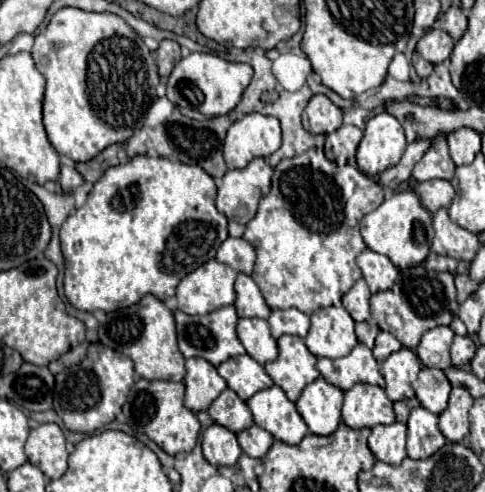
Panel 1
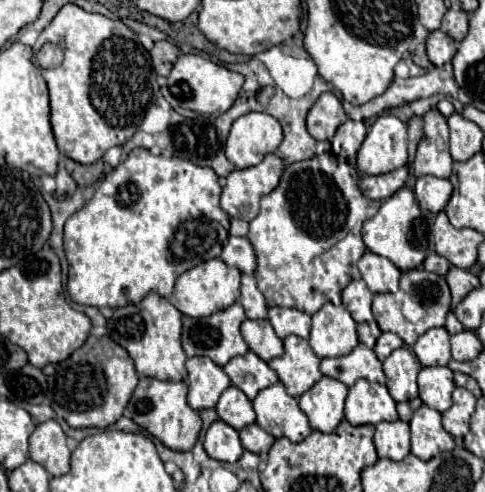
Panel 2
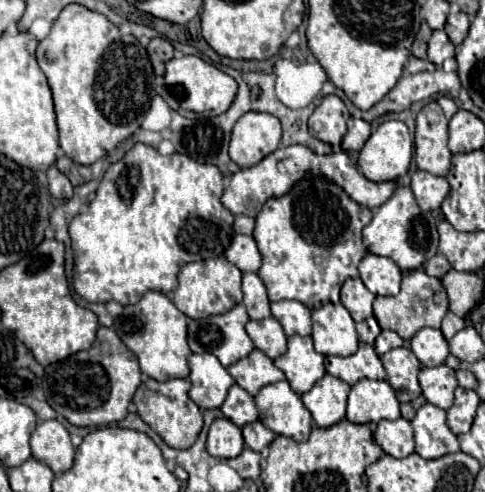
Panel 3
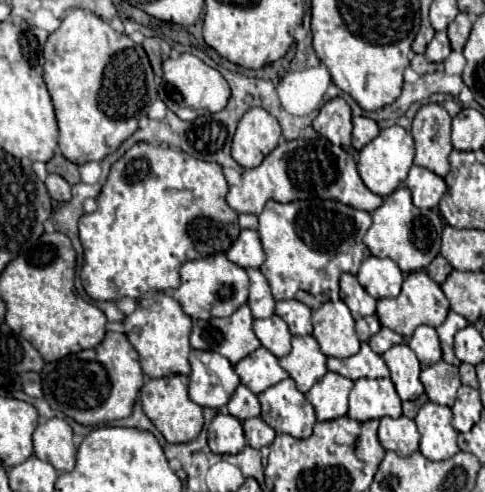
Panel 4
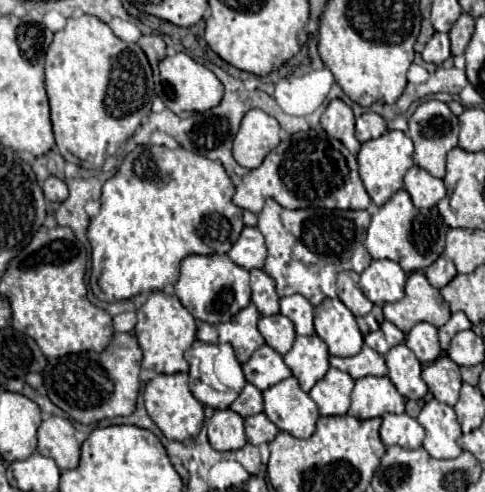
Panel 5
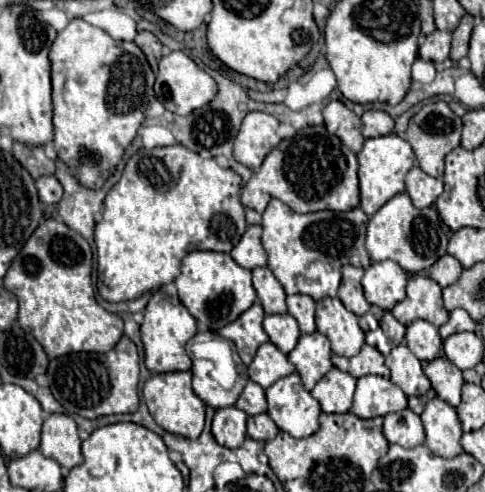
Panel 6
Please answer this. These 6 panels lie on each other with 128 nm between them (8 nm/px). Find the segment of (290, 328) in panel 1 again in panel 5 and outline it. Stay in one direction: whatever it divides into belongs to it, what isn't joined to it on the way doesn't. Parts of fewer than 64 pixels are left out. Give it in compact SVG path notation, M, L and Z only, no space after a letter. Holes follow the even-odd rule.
M292 294L292 296L280 298L280 312L294 322L298 334L304 334L304 336L314 334L312 304L304 296Z

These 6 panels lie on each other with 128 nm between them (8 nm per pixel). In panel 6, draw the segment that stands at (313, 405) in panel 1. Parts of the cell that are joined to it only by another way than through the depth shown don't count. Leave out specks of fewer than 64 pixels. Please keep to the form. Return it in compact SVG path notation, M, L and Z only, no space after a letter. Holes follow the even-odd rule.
M332 368L312 388L312 396L320 402L322 412L348 412L352 406L354 388L356 388L356 378L352 374Z

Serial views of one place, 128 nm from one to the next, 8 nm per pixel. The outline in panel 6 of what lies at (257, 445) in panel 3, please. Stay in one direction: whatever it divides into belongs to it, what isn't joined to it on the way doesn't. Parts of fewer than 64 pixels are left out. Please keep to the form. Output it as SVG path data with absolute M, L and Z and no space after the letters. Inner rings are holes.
M256 414L248 418L248 436L254 440L270 440L278 434L278 426L268 414Z

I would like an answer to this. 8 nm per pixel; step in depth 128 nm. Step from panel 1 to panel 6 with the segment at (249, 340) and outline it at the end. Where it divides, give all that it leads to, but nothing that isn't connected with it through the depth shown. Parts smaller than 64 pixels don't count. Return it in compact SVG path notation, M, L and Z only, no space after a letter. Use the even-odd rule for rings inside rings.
M292 314L266 316L264 330L270 336L270 342L274 342L284 354L290 354L300 338L300 328Z

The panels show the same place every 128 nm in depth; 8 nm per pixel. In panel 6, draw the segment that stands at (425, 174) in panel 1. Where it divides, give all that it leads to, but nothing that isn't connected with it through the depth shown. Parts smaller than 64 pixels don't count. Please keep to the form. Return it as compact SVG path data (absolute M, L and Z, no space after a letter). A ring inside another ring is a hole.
M436 102L422 106L422 110L410 118L408 130L402 134L402 138L410 142L420 168L434 178L442 178L444 158L450 150L454 150L460 144L460 132L462 132L462 118L456 116L446 102Z

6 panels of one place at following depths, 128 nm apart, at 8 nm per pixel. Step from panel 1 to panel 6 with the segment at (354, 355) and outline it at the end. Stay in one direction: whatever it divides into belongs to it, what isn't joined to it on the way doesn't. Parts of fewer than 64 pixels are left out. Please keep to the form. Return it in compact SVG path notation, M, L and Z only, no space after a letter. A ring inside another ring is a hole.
M364 344L360 354L352 356L352 358L334 354L332 362L334 362L336 368L340 368L344 372L350 372L354 378L360 378L360 376L366 376L366 374L378 374L378 376L390 378L390 370L384 364L384 356L368 344Z

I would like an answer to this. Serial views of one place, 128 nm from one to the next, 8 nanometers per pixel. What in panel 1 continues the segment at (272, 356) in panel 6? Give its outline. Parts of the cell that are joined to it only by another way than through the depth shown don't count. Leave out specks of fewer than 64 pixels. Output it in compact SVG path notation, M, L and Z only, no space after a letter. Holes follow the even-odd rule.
M248 354L226 360L218 366L218 374L228 382L228 388L232 388L242 400L248 400L256 392L274 384L272 378L266 374L264 366Z

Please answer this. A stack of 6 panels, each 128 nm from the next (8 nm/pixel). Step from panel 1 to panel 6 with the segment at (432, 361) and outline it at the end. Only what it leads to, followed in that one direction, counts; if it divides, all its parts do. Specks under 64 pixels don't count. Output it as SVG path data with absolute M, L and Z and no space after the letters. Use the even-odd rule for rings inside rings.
M414 320L406 330L406 346L414 352L418 360L430 362L438 356L442 348L442 338L434 324L426 320Z

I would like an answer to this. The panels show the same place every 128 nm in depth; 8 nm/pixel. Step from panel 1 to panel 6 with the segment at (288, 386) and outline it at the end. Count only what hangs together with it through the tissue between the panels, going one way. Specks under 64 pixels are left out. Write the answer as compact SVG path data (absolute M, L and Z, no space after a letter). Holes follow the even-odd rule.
M312 332L300 336L298 346L288 354L288 360L292 360L292 364L296 366L304 388L312 390L316 382L328 370L332 370L334 364L330 362L330 356L330 340L320 332Z

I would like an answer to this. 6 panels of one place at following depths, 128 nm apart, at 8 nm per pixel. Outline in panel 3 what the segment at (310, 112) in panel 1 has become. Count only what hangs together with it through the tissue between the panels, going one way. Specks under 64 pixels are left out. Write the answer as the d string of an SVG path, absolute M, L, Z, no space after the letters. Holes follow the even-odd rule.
M330 94L312 112L312 116L308 120L308 128L310 128L312 136L330 144L334 150L338 150L340 140L344 138L344 132L346 132L348 118L350 118L350 114L348 114L346 104L338 96Z

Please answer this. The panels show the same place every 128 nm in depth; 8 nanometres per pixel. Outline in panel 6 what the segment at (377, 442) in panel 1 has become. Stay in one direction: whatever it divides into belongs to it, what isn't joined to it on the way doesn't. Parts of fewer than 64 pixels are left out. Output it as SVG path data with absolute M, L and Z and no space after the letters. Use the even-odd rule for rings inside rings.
M410 408L384 416L384 436L390 444L400 444L404 448L420 446L426 440L420 416Z

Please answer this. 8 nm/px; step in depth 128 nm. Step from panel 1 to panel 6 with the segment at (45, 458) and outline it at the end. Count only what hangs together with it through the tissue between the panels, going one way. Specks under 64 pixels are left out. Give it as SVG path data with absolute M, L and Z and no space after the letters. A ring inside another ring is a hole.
M52 414L44 420L40 442L40 452L44 456L56 460L60 466L74 468L84 462L80 444L76 422L68 414Z

